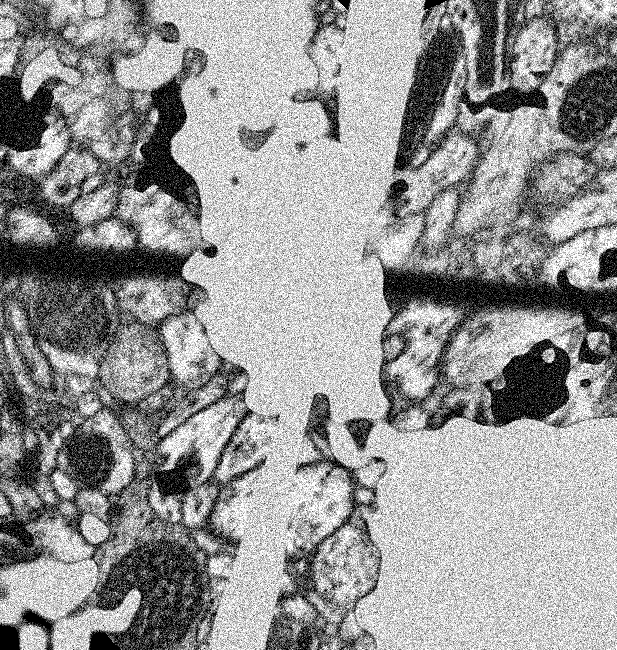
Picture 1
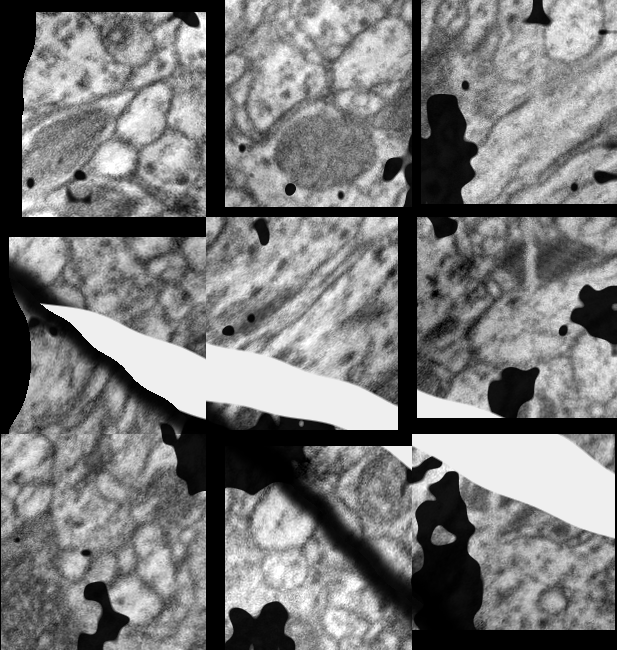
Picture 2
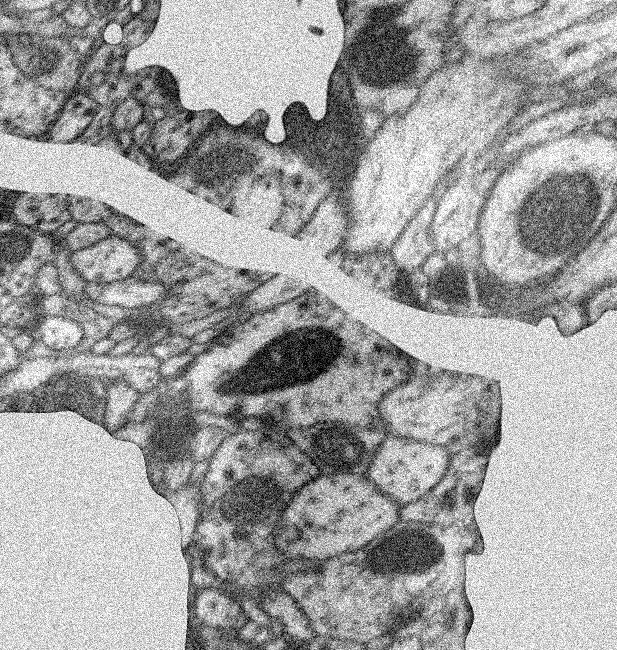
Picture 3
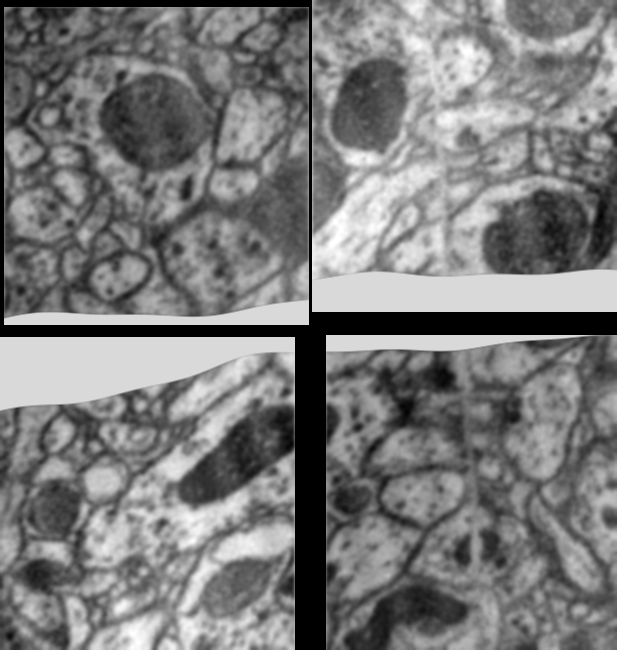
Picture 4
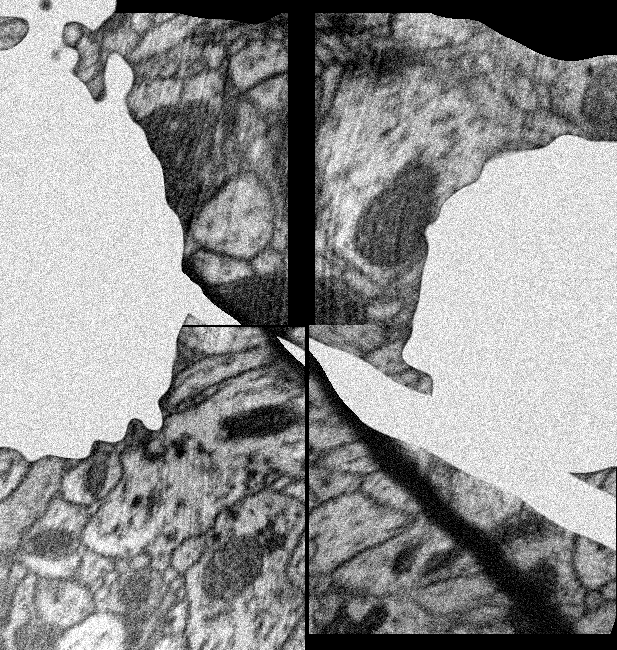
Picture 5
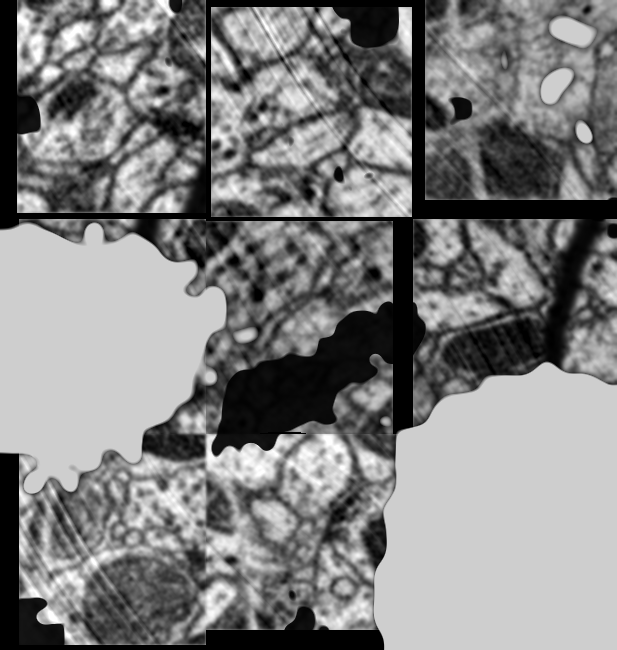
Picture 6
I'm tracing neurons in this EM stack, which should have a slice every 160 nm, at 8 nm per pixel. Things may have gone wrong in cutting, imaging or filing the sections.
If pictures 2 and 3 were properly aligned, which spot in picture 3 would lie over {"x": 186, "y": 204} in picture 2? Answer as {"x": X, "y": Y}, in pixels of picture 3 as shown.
{"x": 57, "y": 237}

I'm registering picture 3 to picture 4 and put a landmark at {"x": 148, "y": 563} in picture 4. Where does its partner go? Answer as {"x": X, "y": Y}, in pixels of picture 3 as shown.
{"x": 158, "y": 472}

